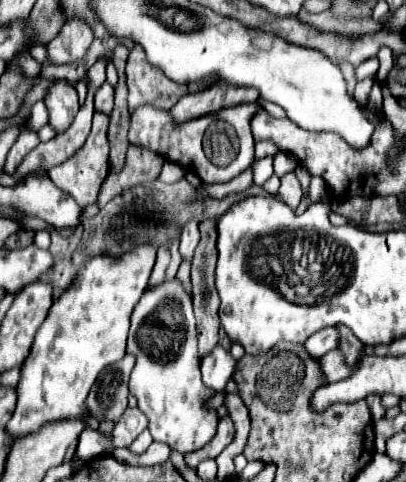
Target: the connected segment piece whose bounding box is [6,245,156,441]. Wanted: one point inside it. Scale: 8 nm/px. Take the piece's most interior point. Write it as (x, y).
(86, 329)

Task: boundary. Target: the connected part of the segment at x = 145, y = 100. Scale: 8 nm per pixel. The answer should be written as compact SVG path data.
M136 45L128 57L126 65L126 77L128 77L128 107L138 109L142 105L154 105L156 109L168 111L182 95L194 93L200 89L200 83L188 83L178 85L170 81L160 69L152 67L146 61L144 49Z

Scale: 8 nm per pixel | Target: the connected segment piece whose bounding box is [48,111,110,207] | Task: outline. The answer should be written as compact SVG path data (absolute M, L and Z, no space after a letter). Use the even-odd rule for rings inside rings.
M96 111L94 121L92 121L92 133L88 135L86 143L76 151L76 155L72 155L64 163L60 163L60 165L56 165L48 171L48 175L54 184L62 191L66 191L70 197L74 197L74 201L78 201L78 205L82 205L82 207L90 205L90 203L96 203L100 185L108 177L108 171L110 171L108 125L110 125L110 115Z

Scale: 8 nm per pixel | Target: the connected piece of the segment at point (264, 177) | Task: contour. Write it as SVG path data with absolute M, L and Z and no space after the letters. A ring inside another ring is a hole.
M264 157L264 159L256 161L256 165L254 165L254 183L264 185L272 175L274 175L272 157Z

